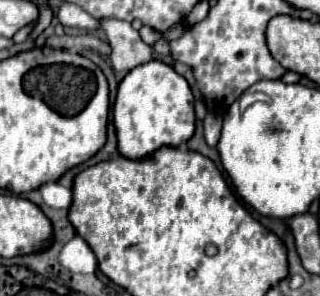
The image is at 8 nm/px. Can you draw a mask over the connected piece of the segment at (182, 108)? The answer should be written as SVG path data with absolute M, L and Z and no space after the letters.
M149 60L133 68L119 84L113 122L119 140L119 152L129 160L145 160L161 146L181 146L195 132L193 92L187 80L169 64Z

